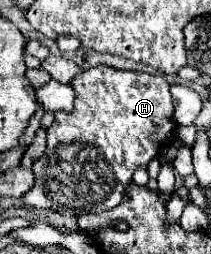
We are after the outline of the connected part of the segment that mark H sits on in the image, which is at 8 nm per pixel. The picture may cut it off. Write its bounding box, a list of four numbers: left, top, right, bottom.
[23,65,177,217]

